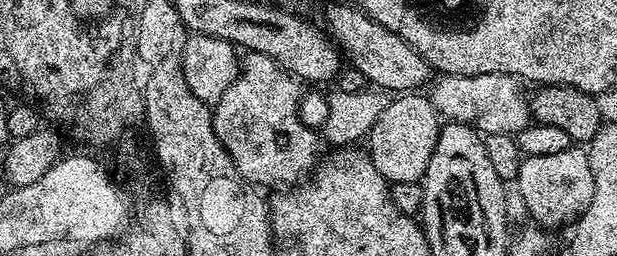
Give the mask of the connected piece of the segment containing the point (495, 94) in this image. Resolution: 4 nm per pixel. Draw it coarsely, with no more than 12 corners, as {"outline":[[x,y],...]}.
{"outline":[[448,73],[428,96],[451,122],[518,135],[532,121],[509,73]]}

